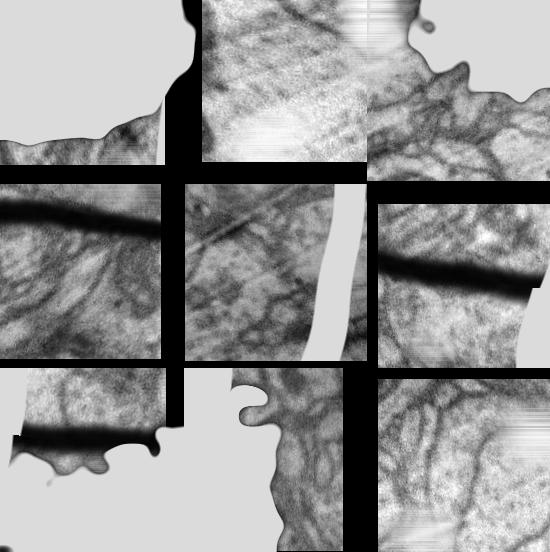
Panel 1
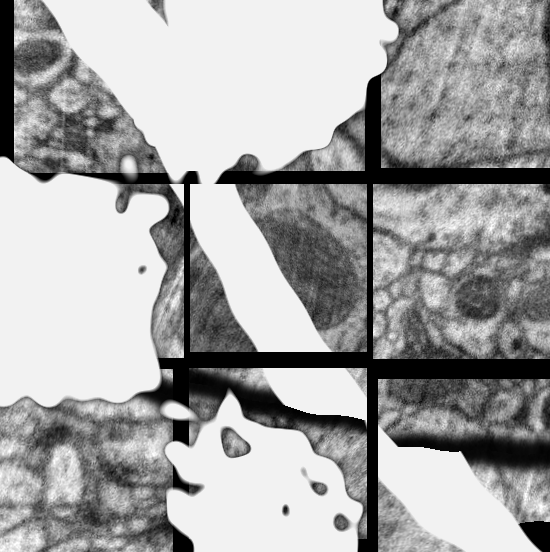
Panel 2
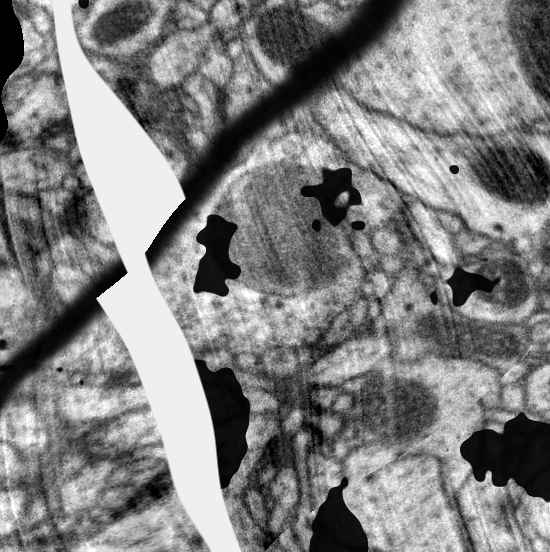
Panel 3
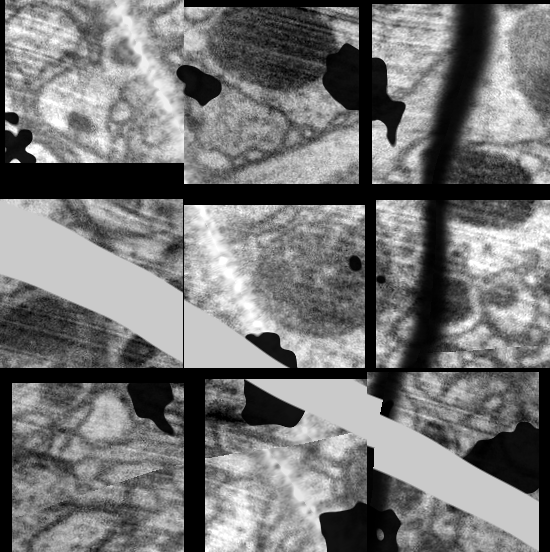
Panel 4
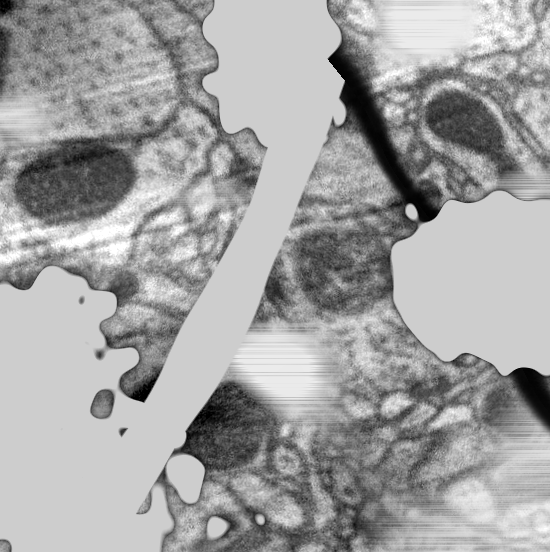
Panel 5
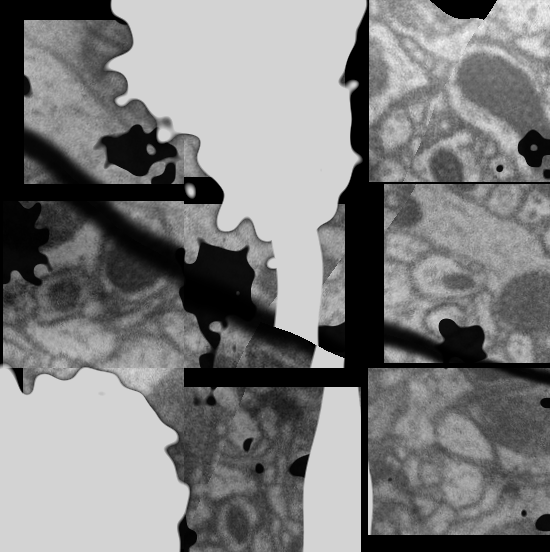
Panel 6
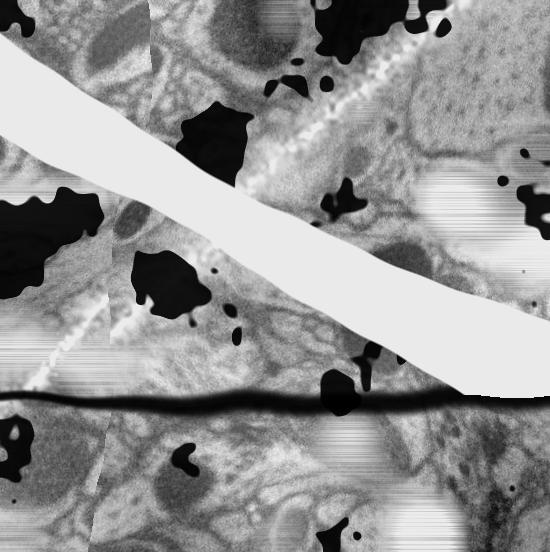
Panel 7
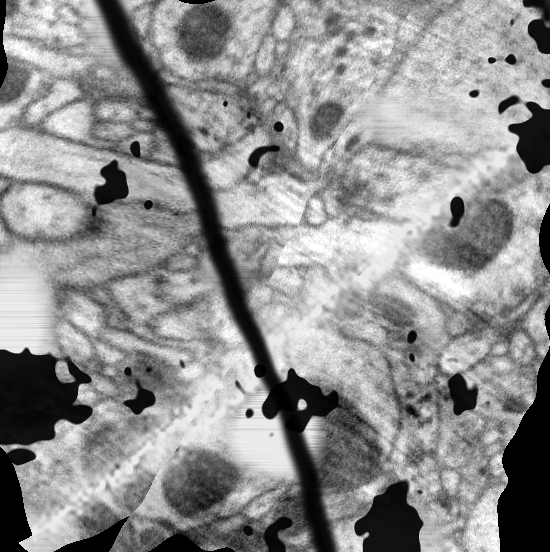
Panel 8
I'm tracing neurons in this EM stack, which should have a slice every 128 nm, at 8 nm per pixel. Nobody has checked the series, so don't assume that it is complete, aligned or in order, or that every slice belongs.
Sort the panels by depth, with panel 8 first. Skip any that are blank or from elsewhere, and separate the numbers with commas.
8, 7, 6, 5, 4, 3, 2, 1

